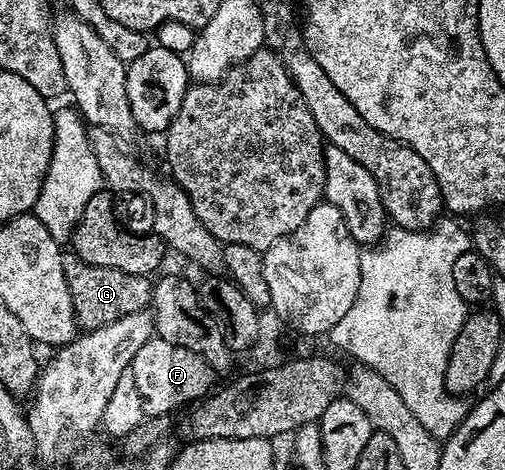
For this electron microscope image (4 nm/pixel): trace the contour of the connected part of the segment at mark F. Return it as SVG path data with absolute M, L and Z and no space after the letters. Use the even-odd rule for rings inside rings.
M151 338L136 350L136 358L132 358L128 370L136 382L136 390L140 390L143 409L150 416L174 414L177 408L185 409L203 399L215 387L216 373L206 359L192 354L192 350L184 350L184 346L172 346L172 342L157 338Z

